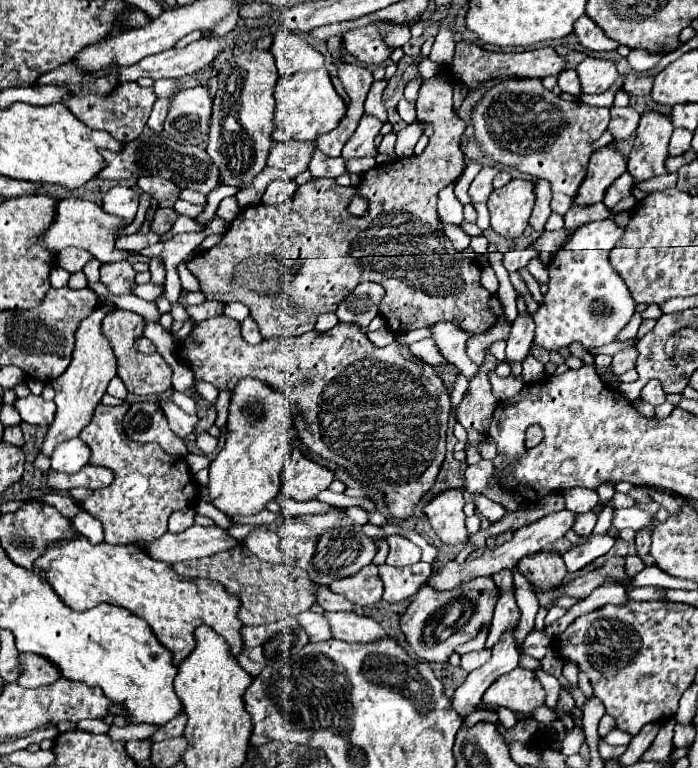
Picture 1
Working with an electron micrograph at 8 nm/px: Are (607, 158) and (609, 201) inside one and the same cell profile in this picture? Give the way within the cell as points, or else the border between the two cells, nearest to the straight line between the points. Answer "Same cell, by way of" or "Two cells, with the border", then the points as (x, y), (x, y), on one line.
Two cells, with the border (602, 202), (606, 189), (611, 187), (616, 179), (619, 179), (627, 172)

